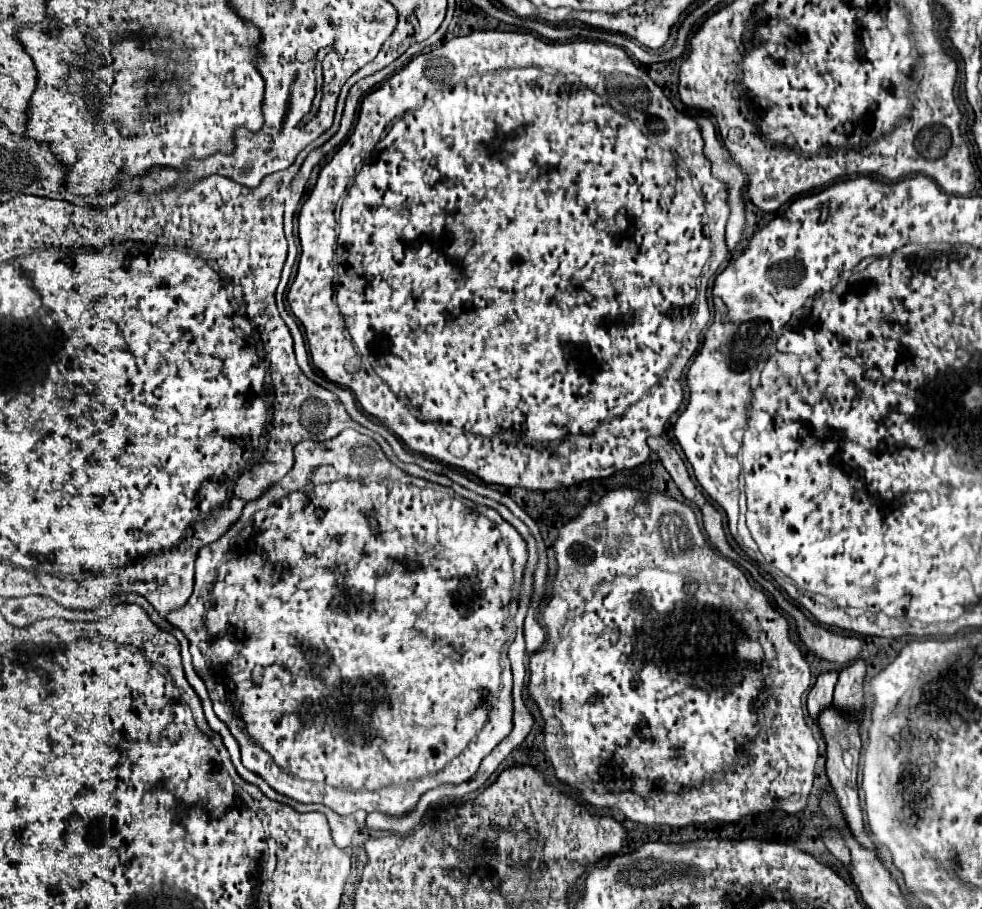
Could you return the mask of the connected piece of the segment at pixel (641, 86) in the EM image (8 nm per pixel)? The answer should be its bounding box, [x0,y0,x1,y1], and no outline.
[288,31,729,491]

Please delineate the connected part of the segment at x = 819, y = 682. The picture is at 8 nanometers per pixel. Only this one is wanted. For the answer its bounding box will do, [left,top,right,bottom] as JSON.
[808,671,838,719]

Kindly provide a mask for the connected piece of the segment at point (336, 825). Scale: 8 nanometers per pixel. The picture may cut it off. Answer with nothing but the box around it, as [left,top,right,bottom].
[310,805,366,849]

